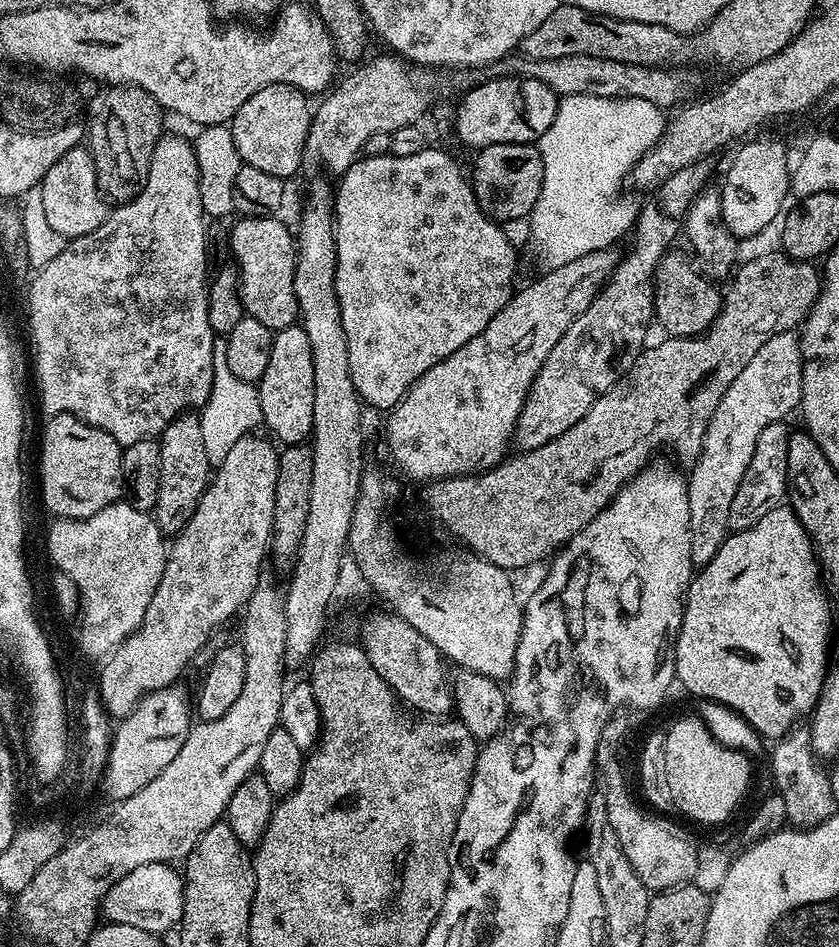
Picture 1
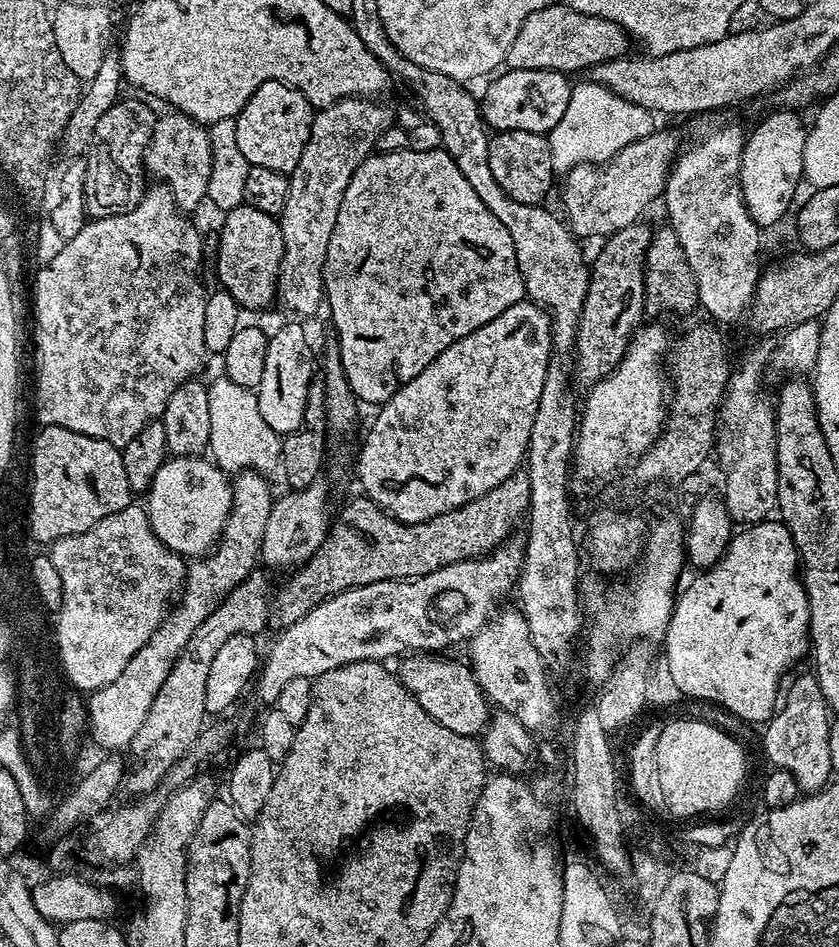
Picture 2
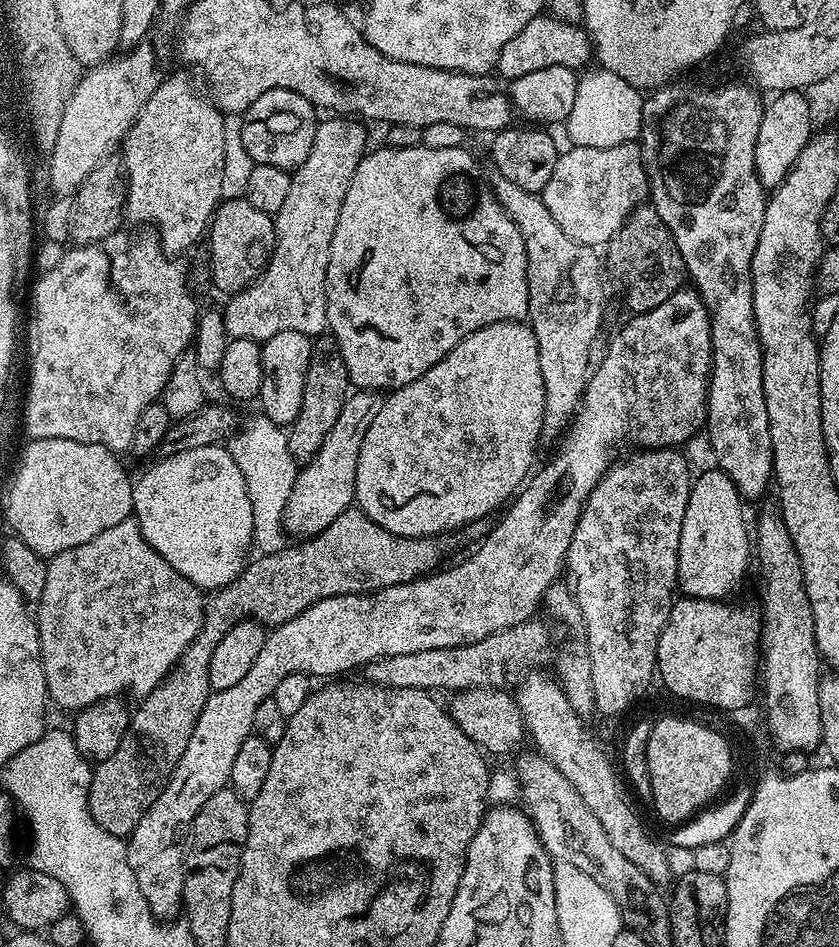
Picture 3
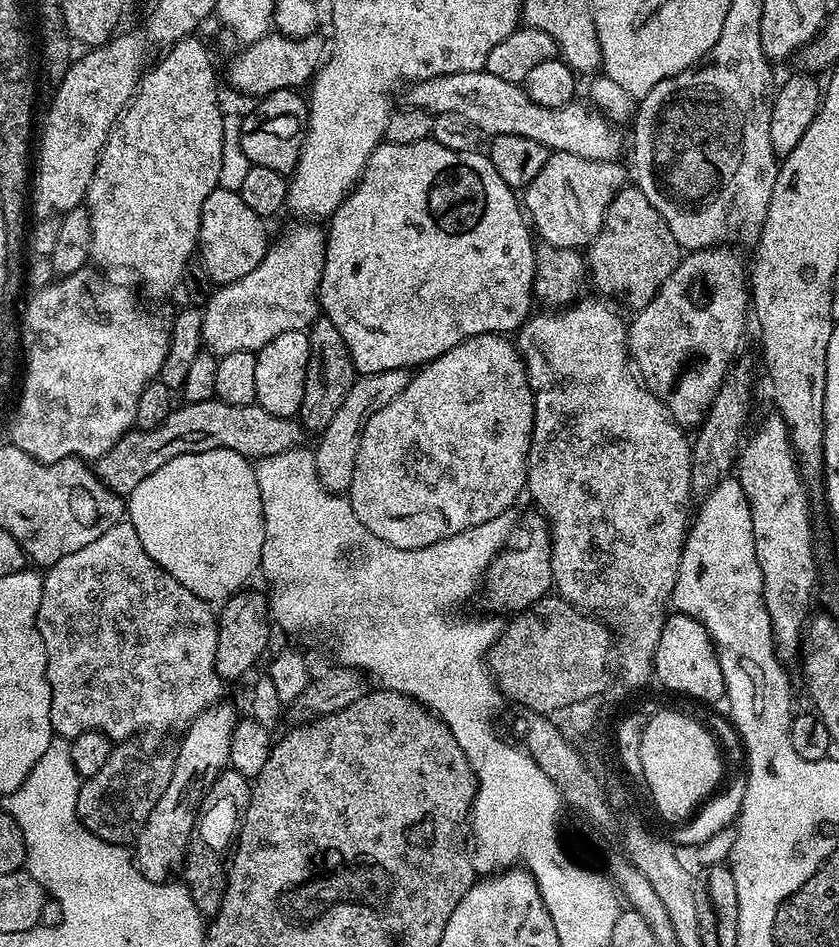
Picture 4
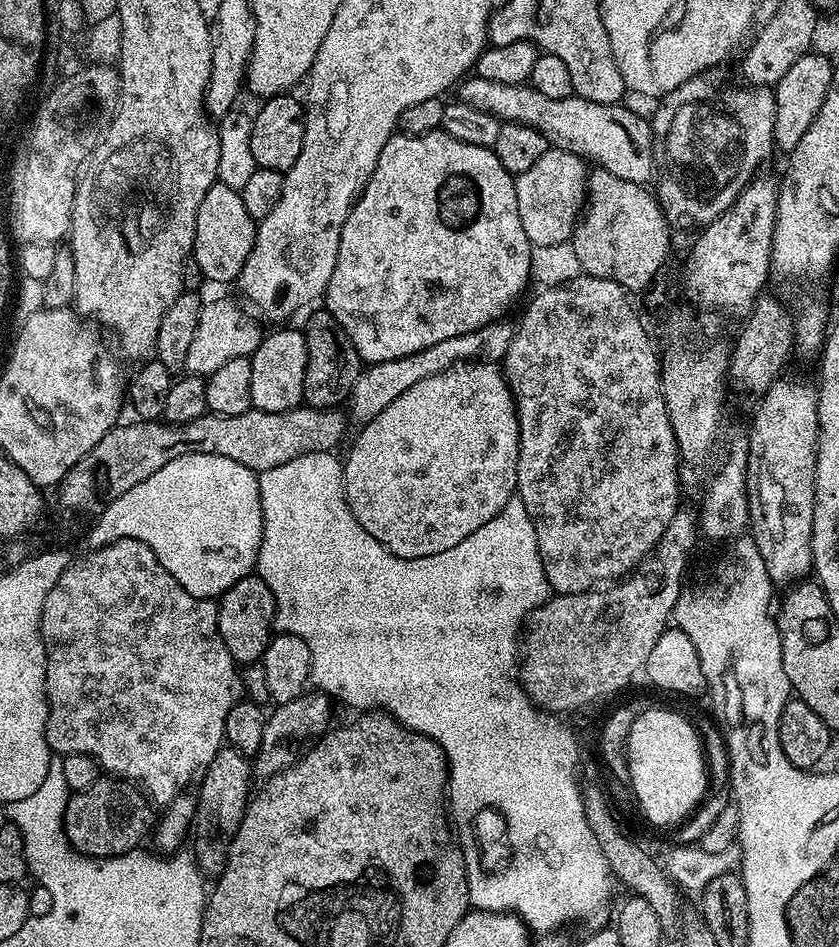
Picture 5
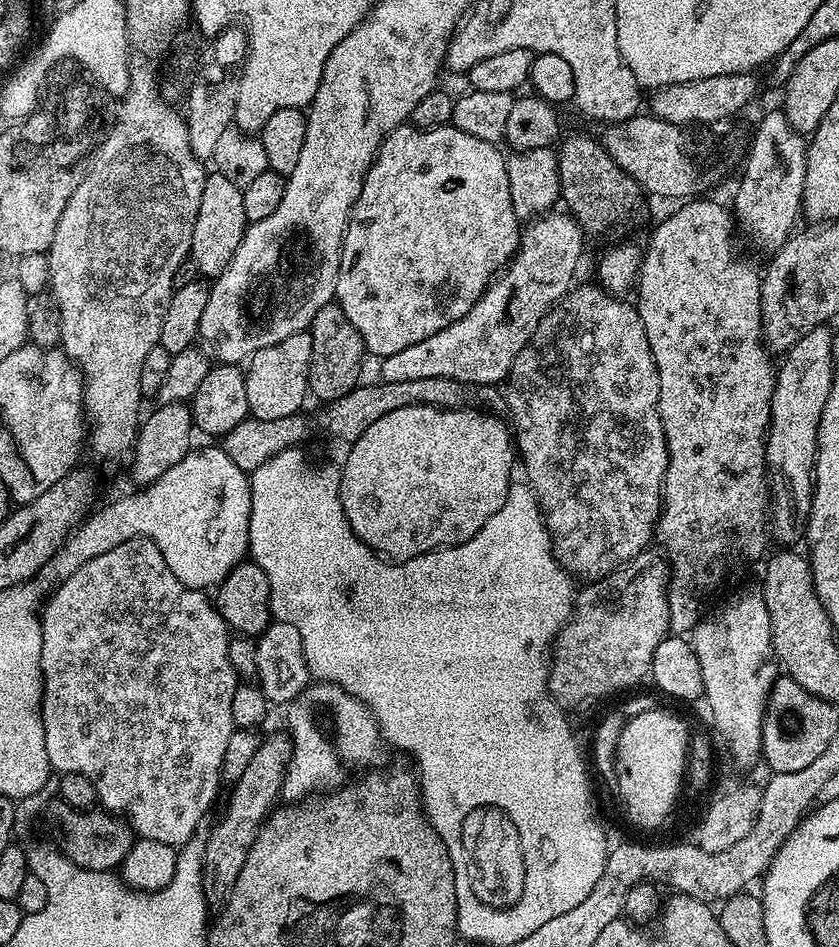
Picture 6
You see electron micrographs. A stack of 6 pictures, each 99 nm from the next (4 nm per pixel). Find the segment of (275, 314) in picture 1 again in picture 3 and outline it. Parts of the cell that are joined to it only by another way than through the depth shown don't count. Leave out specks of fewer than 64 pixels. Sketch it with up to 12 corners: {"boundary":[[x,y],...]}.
{"boundary":[[216,205],[206,233],[220,292],[260,277],[276,245],[267,212]]}

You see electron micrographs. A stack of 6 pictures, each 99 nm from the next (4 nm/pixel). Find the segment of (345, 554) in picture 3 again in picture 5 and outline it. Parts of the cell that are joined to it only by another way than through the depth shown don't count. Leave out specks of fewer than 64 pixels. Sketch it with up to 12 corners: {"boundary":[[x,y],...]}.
{"boundary":[[101,778],[69,795],[64,837],[85,856],[125,856],[154,824],[136,786]]}

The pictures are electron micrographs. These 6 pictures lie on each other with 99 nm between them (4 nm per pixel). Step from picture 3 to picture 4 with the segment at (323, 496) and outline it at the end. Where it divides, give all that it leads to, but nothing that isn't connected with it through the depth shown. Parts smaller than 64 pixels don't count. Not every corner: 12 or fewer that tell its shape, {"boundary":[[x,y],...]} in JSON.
{"boundary":[[407,368],[355,377],[319,433],[316,473],[347,493],[364,421],[406,390]]}

